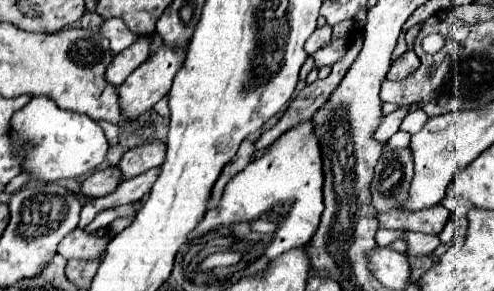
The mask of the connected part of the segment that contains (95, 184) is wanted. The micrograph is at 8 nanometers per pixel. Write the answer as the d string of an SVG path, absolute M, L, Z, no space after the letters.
M107 167L105 171L93 173L81 187L81 191L89 197L105 197L107 193L115 191L115 187L121 183L121 171L117 167Z

